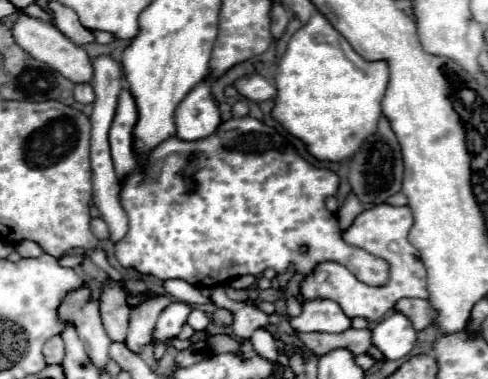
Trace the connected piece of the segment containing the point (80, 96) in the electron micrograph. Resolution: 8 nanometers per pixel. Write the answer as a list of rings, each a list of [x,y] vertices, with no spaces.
[[[77,83],[75,85],[75,101],[87,105],[87,103],[93,103],[95,95],[93,95],[93,89],[91,89],[91,83]]]

